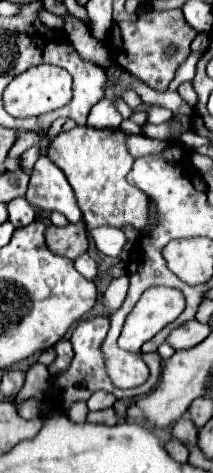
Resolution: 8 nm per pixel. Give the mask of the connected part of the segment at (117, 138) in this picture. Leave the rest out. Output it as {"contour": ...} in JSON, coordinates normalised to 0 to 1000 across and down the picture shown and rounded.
{"contour":[[[352,266],[286,279],[225,313],[225,332],[277,351],[324,381],[408,490],[465,478],[587,482],[624,478],[634,495],[662,499],[700,478],[700,419],[596,385],[596,368],[624,351],[624,330],[596,317],[596,283],[568,275],[437,275],[418,266]]]}

